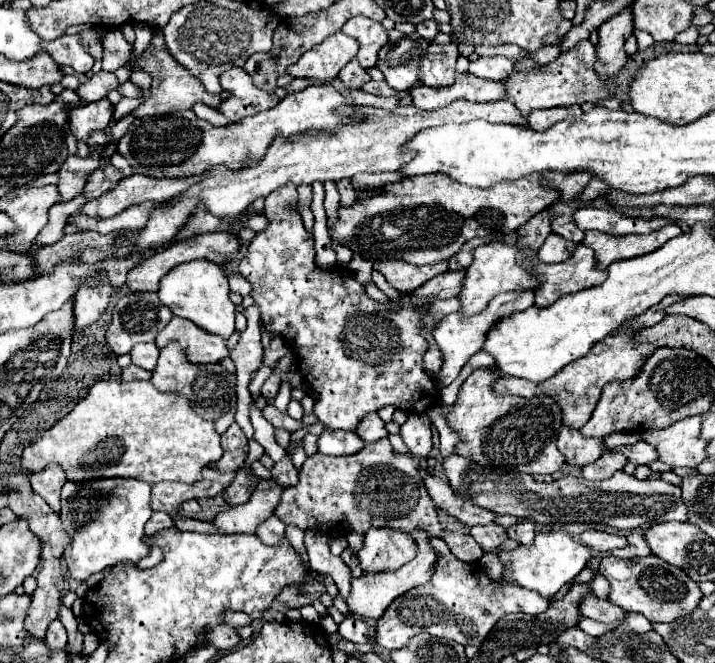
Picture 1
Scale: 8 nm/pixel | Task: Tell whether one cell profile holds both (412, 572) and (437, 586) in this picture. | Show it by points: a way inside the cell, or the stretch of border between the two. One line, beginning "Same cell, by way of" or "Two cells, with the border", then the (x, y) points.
Two cells, with the border (390, 605), (390, 603), (396, 600), (396, 597), (401, 597), (404, 593), (425, 585), (432, 578), (438, 554), (435, 549), (430, 547), (430, 537)

